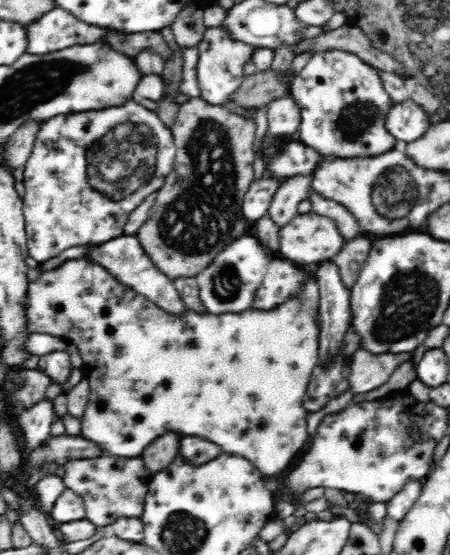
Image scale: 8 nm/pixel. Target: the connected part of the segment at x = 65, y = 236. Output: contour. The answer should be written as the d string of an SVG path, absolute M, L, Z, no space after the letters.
M126 97L120 105L112 105L106 109L91 110L81 113L74 113L68 116L52 117L51 120L41 125L41 129L36 133L35 143L24 167L24 187L26 195L21 198L23 216L26 222L26 231L28 237L29 257L38 263L43 263L58 257L64 250L75 246L87 246L88 244L101 244L111 239L116 239L123 235L123 227L127 222L128 215L148 197L151 193L158 192L167 181L173 165L176 161L175 138L170 128L168 128L160 119L157 111L144 109L138 100L132 97Z

